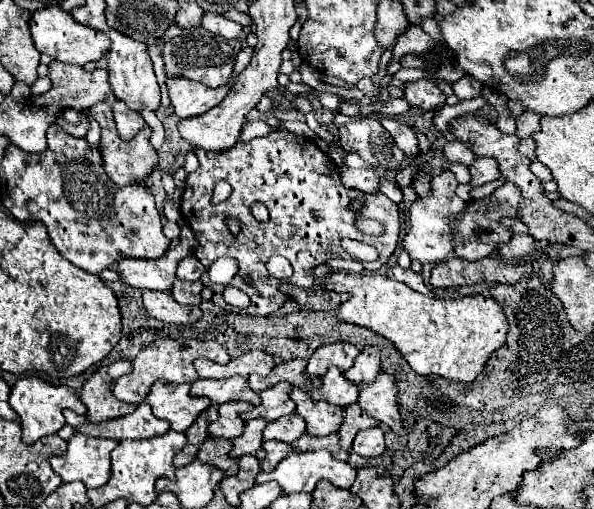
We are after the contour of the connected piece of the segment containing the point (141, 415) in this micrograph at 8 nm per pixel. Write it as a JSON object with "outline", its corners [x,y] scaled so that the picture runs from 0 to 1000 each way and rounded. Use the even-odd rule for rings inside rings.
{"outline":[[[241,788],[234,800],[204,823],[170,827],[170,831],[150,831],[140,815],[123,811],[120,804],[109,804],[109,823],[126,847],[150,855],[150,859],[180,859],[180,862],[254,862],[261,855],[274,855],[285,835],[274,823],[264,823],[254,811],[254,800]]]}

